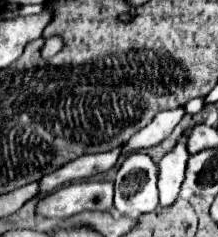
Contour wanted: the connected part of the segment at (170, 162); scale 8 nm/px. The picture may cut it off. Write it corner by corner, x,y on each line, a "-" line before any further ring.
183,135
179,143
175,145
175,149
159,161
159,183
157,185
159,185
161,207
171,207
177,201
179,187
185,179
185,169
187,169
187,159
189,159
189,153
185,151
185,141
187,141
187,135

